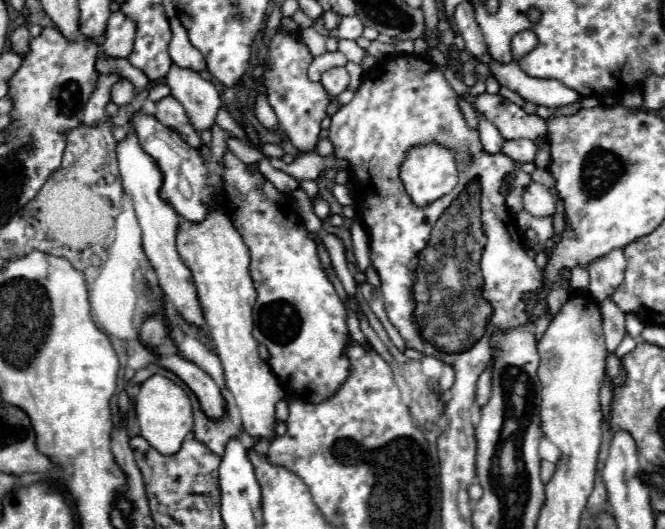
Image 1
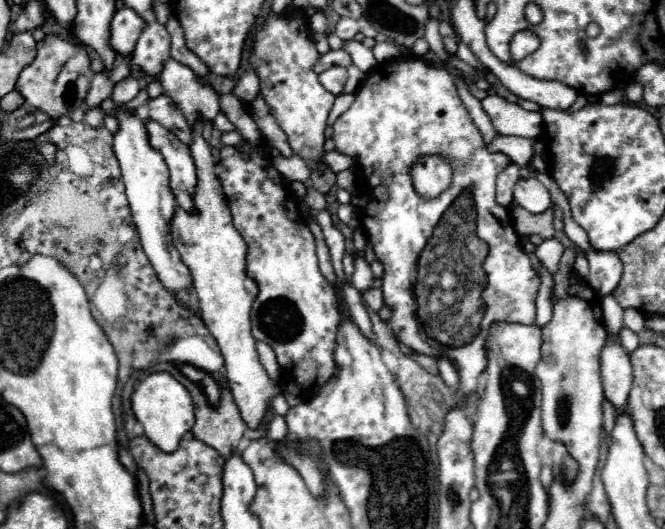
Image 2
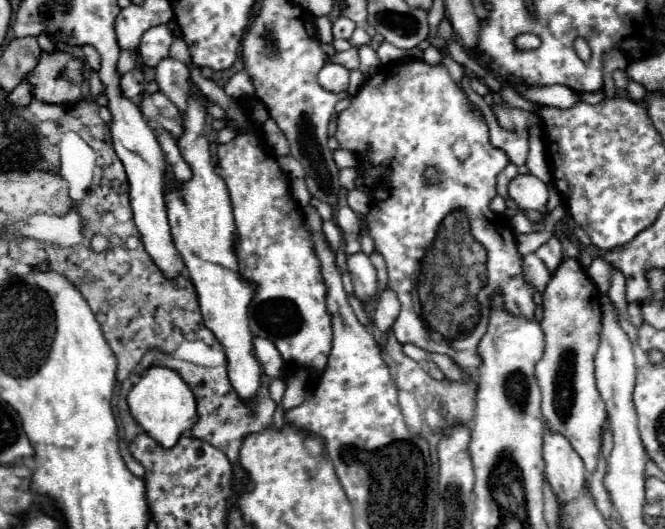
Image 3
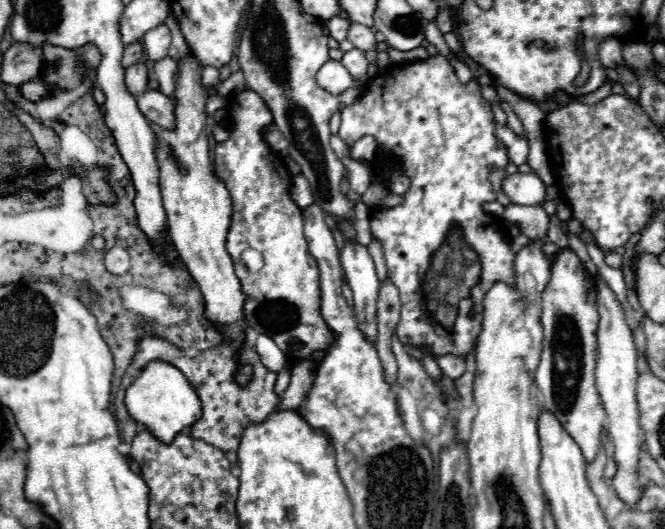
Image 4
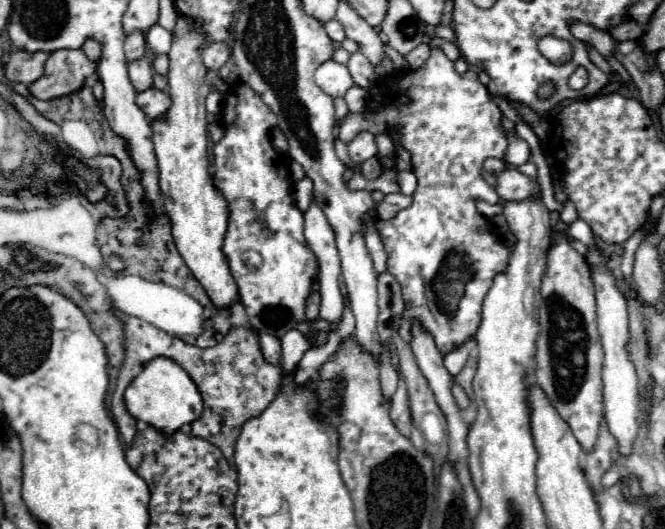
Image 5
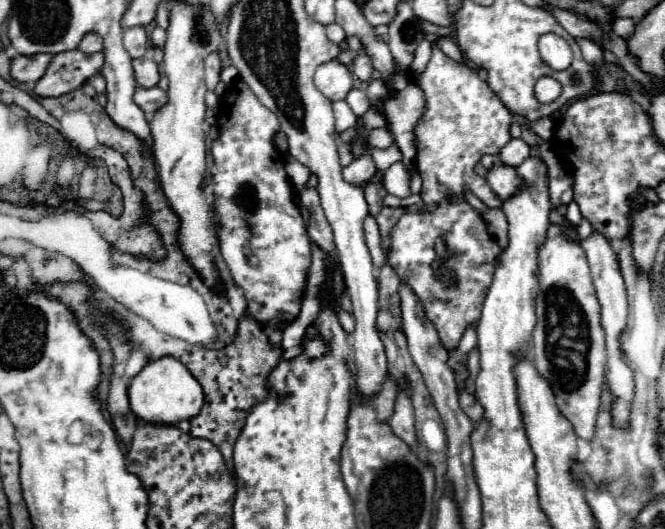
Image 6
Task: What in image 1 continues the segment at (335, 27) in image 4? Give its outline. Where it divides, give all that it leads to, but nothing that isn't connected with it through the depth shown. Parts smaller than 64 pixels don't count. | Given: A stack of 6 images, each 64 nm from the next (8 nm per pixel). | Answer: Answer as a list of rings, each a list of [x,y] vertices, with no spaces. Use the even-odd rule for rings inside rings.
[[[346,16],[340,20],[338,26],[338,38],[346,38],[346,40],[358,40],[362,36],[364,24],[360,22],[358,16]]]

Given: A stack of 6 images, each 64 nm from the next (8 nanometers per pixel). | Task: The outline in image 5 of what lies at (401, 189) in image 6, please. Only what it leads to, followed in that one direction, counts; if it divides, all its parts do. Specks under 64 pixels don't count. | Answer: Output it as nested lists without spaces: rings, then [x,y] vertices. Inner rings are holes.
[[[386,170],[380,178],[370,180],[370,182],[368,182],[368,188],[370,188],[370,190],[380,190],[382,194],[398,192],[398,184],[396,184],[394,176],[396,176],[396,170]]]

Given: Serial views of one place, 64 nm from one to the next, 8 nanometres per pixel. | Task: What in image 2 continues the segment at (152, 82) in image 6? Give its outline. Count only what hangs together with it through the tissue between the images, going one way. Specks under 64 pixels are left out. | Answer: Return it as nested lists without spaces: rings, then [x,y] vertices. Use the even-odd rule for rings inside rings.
[[[128,76],[128,78],[120,80],[120,82],[114,86],[112,100],[114,100],[118,106],[120,106],[120,104],[126,104],[126,102],[130,102],[130,100],[138,94],[138,90],[140,90],[140,82],[138,82],[136,78]]]

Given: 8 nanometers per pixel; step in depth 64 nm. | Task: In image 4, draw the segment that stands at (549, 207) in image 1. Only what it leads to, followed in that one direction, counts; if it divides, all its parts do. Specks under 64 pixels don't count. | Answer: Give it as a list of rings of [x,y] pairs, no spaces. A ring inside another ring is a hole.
[[[512,174],[504,178],[502,192],[522,206],[542,206],[546,200],[546,186],[536,174]]]

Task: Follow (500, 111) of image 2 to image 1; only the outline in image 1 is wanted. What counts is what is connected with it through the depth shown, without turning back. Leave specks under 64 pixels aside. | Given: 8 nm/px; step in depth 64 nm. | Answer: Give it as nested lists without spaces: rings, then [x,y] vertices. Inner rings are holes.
[[[488,92],[475,96],[476,110],[492,122],[506,140],[514,138],[530,138],[536,140],[538,136],[546,136],[548,128],[546,122],[538,116],[528,116],[520,110],[520,106],[504,100],[502,96],[492,96]]]

